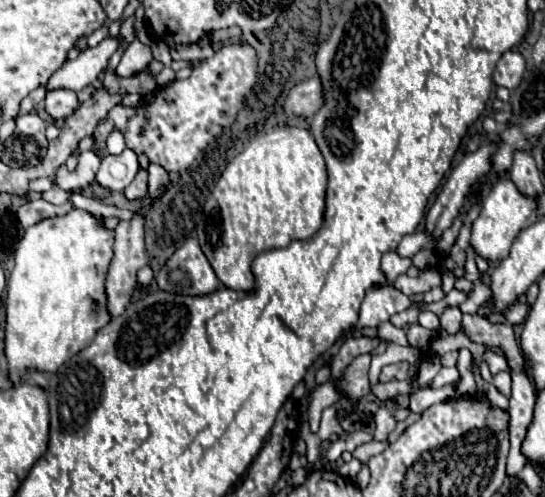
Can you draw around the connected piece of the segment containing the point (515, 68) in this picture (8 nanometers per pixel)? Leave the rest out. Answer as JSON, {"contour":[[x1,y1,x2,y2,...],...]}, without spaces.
{"contour":[[505,51,495,67,493,73,493,81,501,87,507,89,515,89,525,73,525,59,519,51]]}

